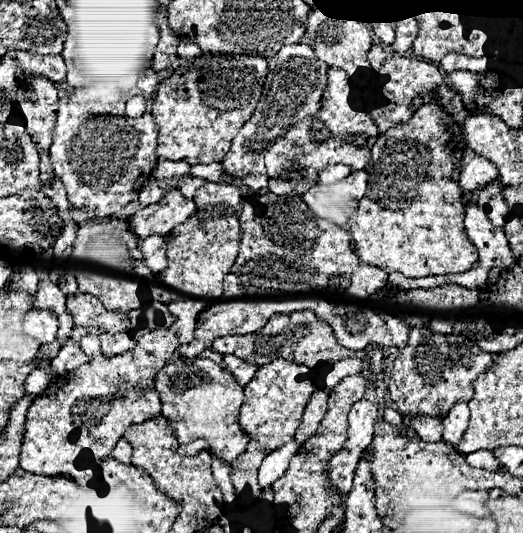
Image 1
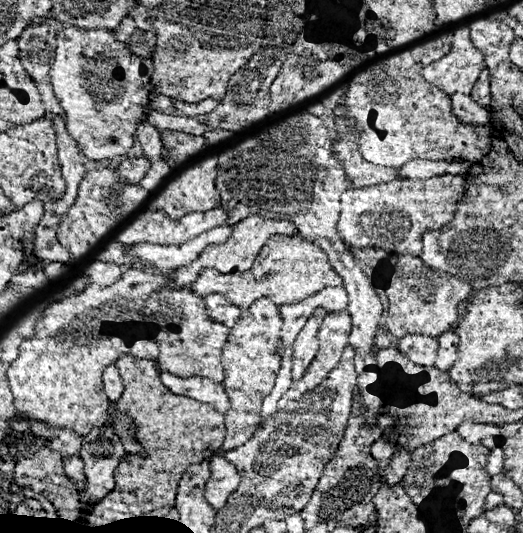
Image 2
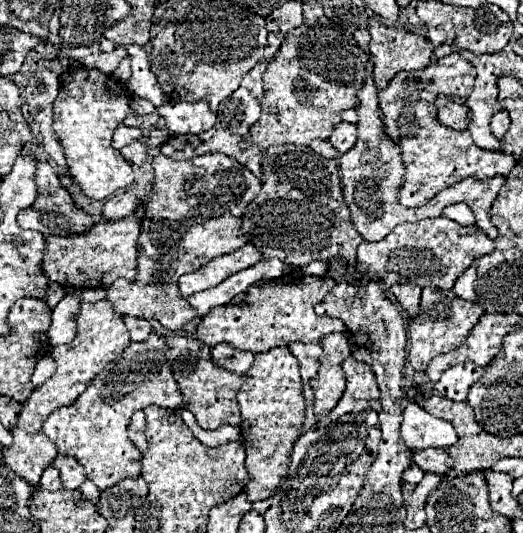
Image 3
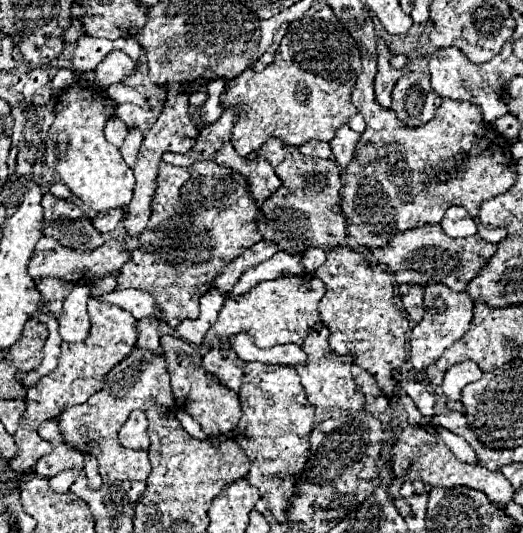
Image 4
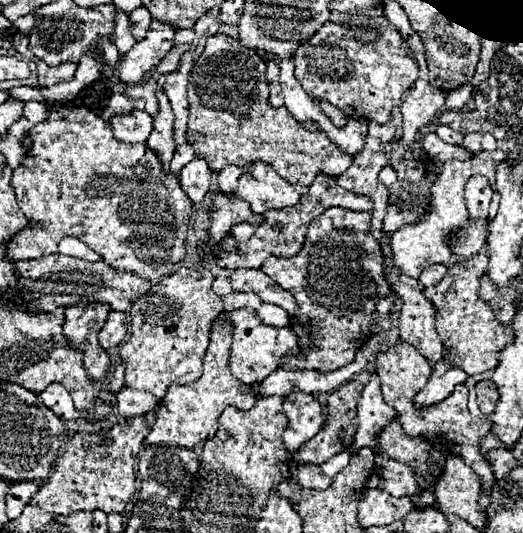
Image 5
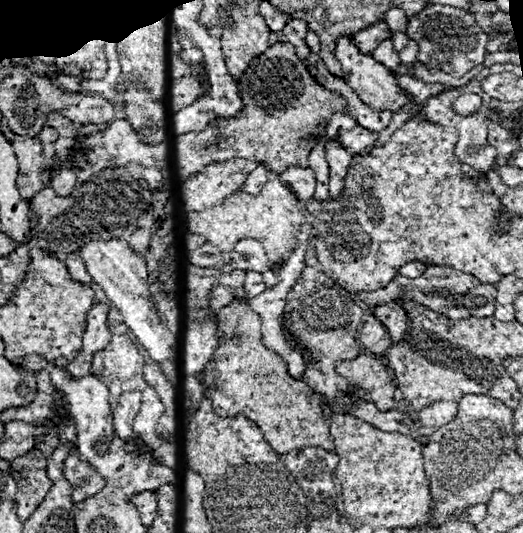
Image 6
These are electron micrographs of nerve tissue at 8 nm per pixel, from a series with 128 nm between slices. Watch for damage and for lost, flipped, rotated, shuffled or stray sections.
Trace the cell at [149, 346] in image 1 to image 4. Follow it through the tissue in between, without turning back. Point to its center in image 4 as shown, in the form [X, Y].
[141, 381]

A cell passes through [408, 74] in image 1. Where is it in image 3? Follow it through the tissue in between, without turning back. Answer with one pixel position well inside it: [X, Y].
[395, 50]

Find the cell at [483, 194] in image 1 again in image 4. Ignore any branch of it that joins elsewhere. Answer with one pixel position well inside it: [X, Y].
[508, 126]

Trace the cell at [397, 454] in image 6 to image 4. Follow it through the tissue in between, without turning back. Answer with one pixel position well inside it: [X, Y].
[418, 455]

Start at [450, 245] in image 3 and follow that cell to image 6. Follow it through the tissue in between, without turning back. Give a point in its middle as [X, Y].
[455, 295]

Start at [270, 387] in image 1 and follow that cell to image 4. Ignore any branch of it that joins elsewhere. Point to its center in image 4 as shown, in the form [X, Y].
[275, 428]

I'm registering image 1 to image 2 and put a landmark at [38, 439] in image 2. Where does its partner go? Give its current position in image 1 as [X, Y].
[44, 505]

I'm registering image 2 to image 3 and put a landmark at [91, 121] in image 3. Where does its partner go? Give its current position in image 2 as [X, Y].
[93, 95]

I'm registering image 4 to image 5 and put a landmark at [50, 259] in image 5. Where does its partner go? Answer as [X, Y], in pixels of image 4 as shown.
[484, 240]

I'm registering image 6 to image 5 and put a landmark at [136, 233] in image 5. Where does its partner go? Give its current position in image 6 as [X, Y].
[357, 238]

